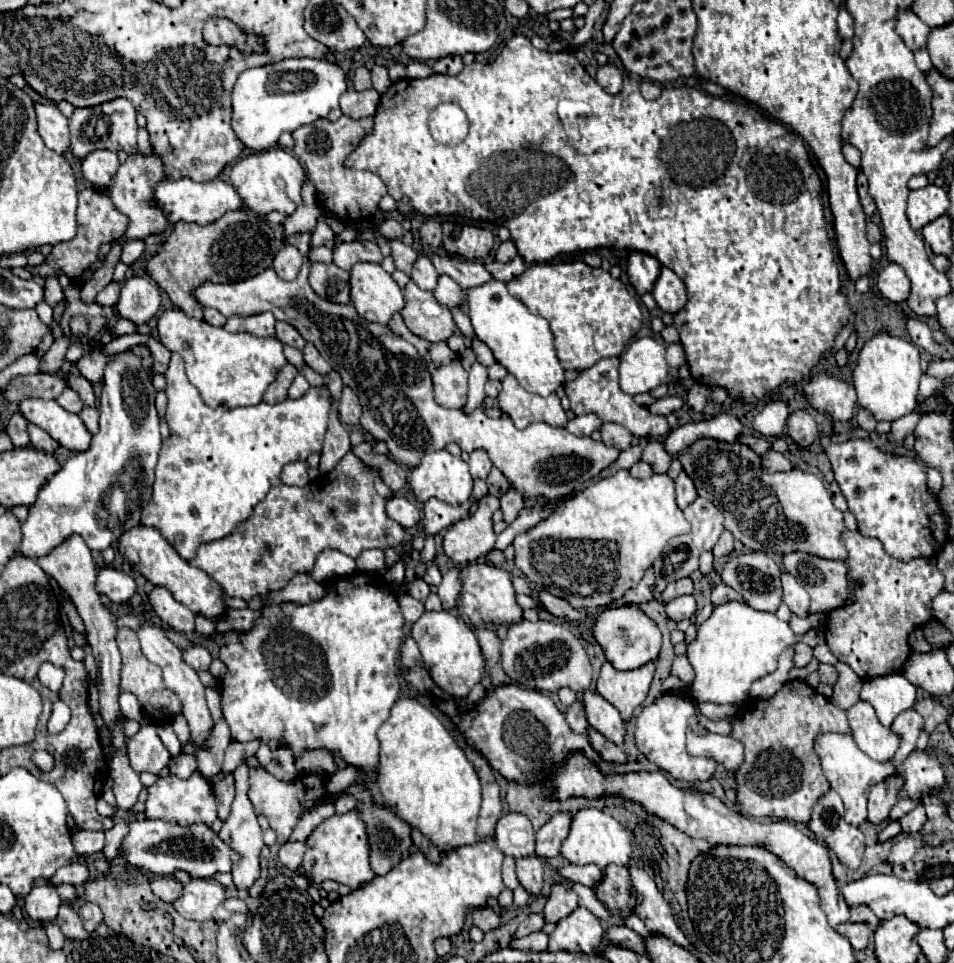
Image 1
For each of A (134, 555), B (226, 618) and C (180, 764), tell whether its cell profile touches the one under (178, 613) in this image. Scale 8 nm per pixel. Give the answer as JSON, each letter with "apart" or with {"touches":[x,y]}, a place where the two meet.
{"A":{"touches":[176,599]},"B":"apart","C":"apart"}

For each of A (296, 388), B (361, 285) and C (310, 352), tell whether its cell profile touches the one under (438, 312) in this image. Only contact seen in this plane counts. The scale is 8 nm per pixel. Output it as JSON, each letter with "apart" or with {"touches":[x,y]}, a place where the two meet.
{"A":"apart","B":{"touches":[403,299]},"C":"apart"}

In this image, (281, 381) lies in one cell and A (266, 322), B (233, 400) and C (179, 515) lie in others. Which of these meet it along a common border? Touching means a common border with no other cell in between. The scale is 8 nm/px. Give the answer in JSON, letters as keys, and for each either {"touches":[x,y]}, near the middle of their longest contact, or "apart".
{"A":"apart","B":{"touches":[273,381]},"C":{"touches":[274,403]}}

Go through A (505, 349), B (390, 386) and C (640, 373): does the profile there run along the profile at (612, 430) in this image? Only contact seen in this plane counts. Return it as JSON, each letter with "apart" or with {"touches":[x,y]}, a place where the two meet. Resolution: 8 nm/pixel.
{"A":"apart","B":{"touches":[611,445]},"C":"apart"}

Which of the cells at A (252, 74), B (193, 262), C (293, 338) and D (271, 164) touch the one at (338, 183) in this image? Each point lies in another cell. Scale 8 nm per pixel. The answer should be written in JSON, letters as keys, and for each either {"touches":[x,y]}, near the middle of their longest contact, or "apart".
{"A":{"touches":[309,123]},"B":"apart","C":"apart","D":{"touches":[299,162]}}

